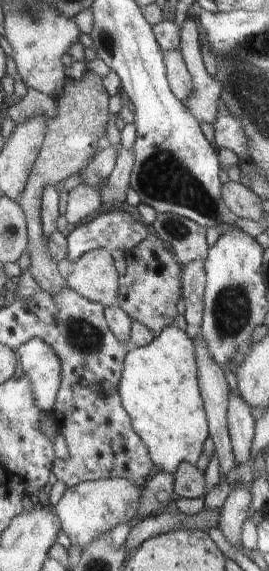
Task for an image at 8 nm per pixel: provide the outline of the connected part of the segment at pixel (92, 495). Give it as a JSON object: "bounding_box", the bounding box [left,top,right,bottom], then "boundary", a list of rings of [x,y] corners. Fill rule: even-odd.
{"bounding_box":[55,478,144,550],"boundary":[[[107,478],[96,481],[79,482],[64,491],[62,498],[55,506],[56,514],[60,519],[61,530],[71,545],[77,545],[82,550],[90,546],[94,538],[100,534],[104,536],[118,524],[128,524],[138,516],[138,506],[144,486],[134,486],[134,482],[126,478]]]}

